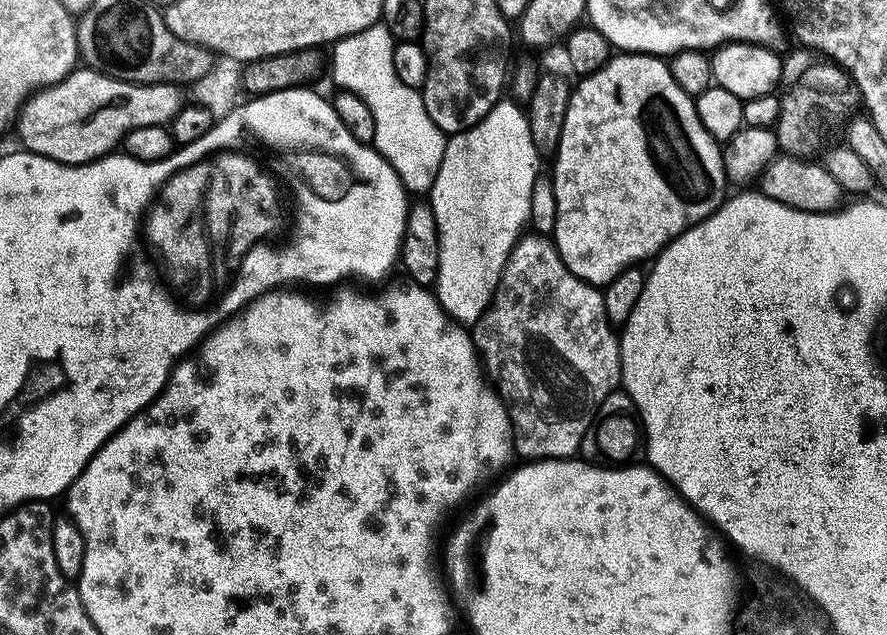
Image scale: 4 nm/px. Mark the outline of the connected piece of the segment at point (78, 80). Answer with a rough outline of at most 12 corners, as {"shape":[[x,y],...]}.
{"shape":[[80,66],[28,97],[21,145],[61,166],[167,125],[179,84]]}

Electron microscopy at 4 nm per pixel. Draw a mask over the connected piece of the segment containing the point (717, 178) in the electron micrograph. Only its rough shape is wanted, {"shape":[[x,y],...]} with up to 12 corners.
{"shape":[[661,57],[572,88],[554,243],[588,284],[717,212],[721,145]]}

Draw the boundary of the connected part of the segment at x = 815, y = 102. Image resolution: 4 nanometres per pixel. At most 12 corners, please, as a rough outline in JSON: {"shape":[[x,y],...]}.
{"shape":[[824,58],[781,93],[781,153],[815,157],[828,128],[861,107],[851,76]]}

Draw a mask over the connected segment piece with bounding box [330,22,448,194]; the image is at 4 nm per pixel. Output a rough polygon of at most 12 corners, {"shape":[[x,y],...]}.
{"shape":[[382,22],[335,41],[337,89],[370,106],[409,193],[431,193],[448,141],[394,71]]}

